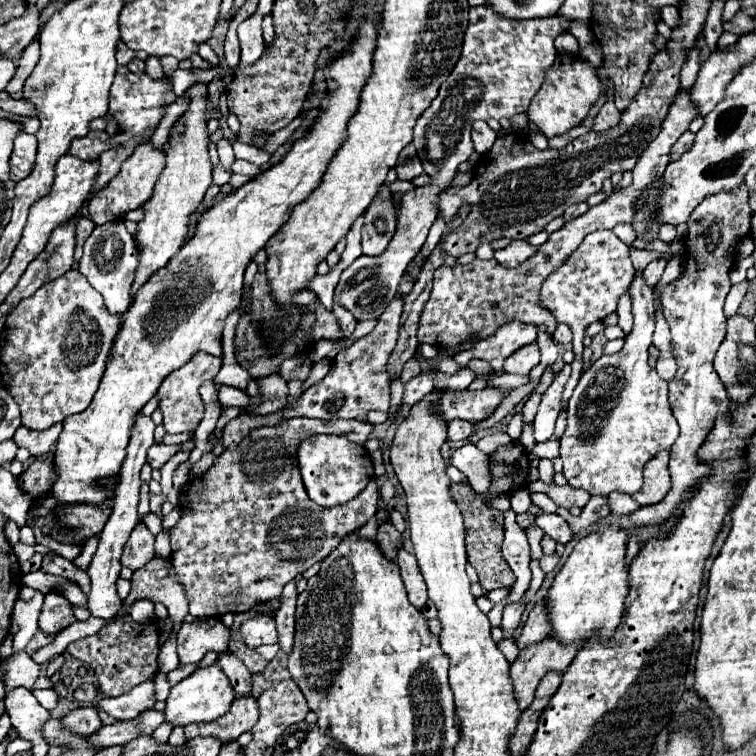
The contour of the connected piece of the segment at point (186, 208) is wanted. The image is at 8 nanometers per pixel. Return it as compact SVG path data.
M196 84L188 90L192 98L190 110L178 118L178 122L186 126L186 132L184 134L172 132L170 144L166 148L166 168L158 178L152 200L148 200L142 206L146 216L142 222L138 222L136 230L136 240L140 246L140 266L136 272L134 292L144 282L148 282L148 278L154 272L164 268L172 258L172 254L180 250L188 234L188 218L204 200L204 194L212 184L212 162L208 156L208 128L206 128L206 92L208 86L204 84Z

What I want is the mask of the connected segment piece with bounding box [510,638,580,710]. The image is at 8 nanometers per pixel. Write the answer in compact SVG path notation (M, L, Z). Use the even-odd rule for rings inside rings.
M546 638L538 644L522 648L516 662L510 666L514 694L520 704L520 710L526 710L534 700L538 682L552 670L566 672L570 662L578 652L578 644L562 644L560 640Z

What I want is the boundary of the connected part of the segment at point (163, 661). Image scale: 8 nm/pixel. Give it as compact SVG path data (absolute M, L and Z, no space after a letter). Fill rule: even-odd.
M176 636L170 638L170 644L164 644L160 648L160 656L158 656L158 666L160 672L168 674L178 666L178 656L176 656Z

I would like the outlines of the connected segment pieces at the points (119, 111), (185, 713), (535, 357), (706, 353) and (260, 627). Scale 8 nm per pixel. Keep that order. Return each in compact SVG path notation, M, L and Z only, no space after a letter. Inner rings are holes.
M118 66L116 70L116 78L114 84L110 88L110 110L104 116L104 120L108 122L104 132L88 132L84 138L74 140L70 154L84 158L84 160L94 160L98 158L106 148L118 148L122 146L128 138L140 136L140 134L148 134L152 128L156 128L156 124L160 122L166 106L170 106L176 100L172 88L168 86L166 80L152 80L148 74L136 76L132 74L126 66Z
M212 664L208 668L198 668L192 676L172 686L164 714L166 722L174 726L188 726L192 722L212 722L224 716L230 710L232 702L234 702L234 688L228 676L222 672L222 668L218 668L218 664Z
M532 342L532 344L526 344L524 348L520 348L518 352L514 352L512 356L506 358L504 372L528 374L534 366L538 366L538 362L540 362L540 348L536 342Z
M742 182L742 186L734 190L718 192L704 198L702 204L698 204L698 208L688 218L684 272L676 280L660 288L658 306L670 326L672 342L680 364L680 374L668 382L670 406L680 424L680 436L670 452L670 476L674 478L672 488L662 502L654 506L642 506L634 514L630 514L632 522L638 528L644 528L648 524L662 526L672 514L672 510L680 504L682 494L692 490L694 484L710 472L706 464L698 462L696 452L706 440L706 434L714 426L718 414L726 414L730 408L726 388L720 376L716 374L712 362L726 334L724 300L732 288L728 274L736 262L738 242L750 234L750 218L752 210L748 204L746 182Z
M256 614L248 618L242 628L240 636L248 648L256 648L262 644L277 644L278 633L272 614Z

